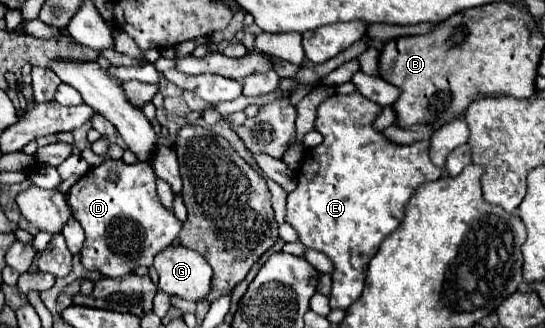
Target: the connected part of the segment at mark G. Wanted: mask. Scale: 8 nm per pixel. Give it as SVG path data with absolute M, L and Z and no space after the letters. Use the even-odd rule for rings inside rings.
M170 244L154 258L154 268L160 276L158 286L170 294L192 302L206 298L210 290L212 268L202 254L178 244Z

